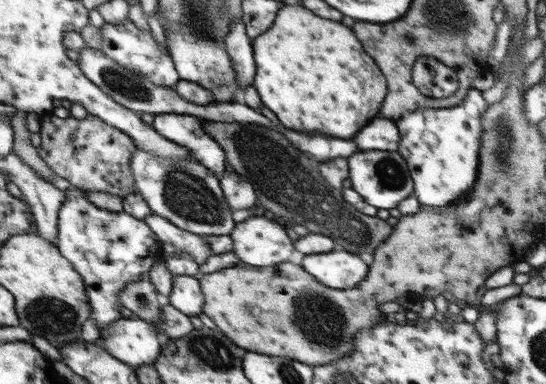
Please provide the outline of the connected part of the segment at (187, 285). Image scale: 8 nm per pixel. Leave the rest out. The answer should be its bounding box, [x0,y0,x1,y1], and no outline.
[167,275,204,317]

